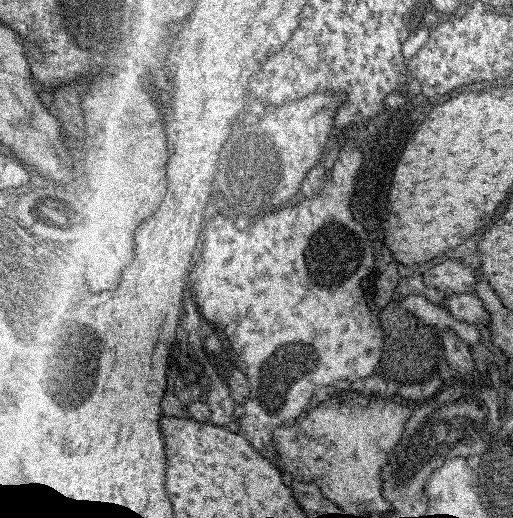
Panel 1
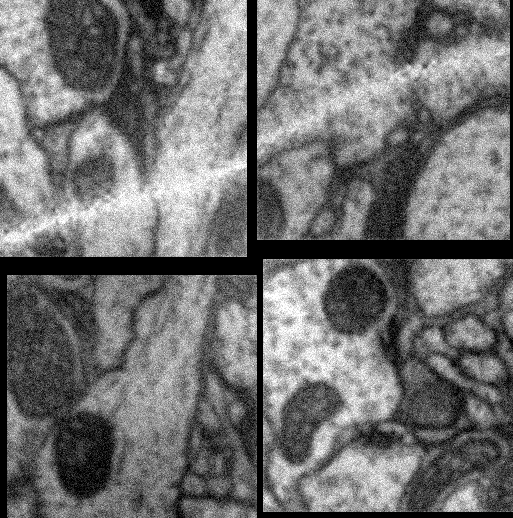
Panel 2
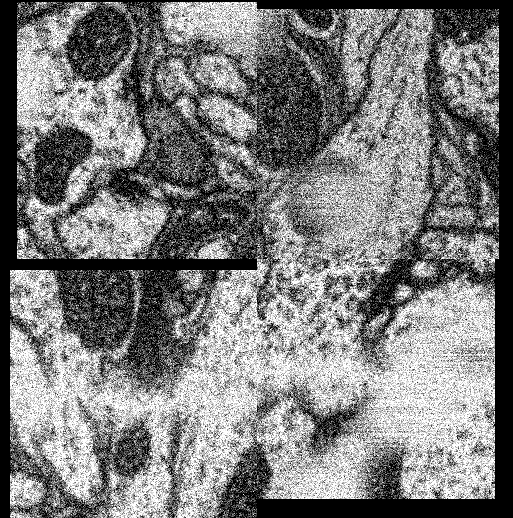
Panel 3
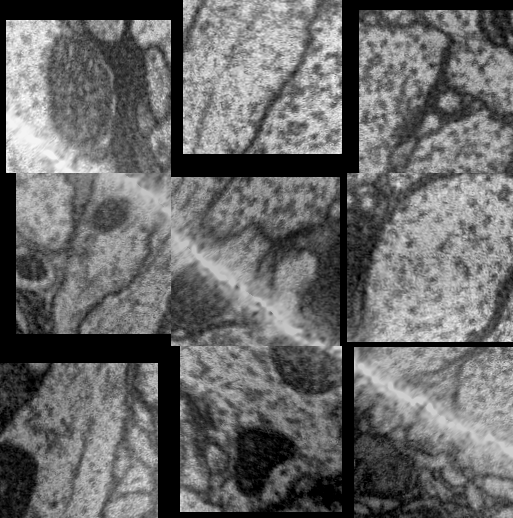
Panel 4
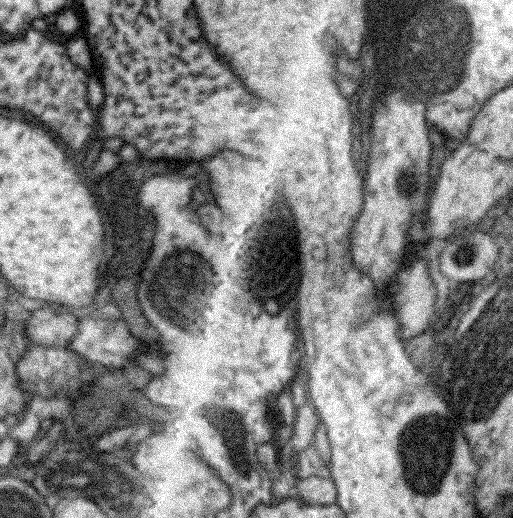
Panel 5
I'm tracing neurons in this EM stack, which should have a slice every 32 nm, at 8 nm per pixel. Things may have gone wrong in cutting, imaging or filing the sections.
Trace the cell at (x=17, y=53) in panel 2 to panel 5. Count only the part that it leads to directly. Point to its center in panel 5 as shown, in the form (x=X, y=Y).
(x=452, y=59)

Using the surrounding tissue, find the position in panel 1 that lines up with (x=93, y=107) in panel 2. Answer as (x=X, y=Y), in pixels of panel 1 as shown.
(x=102, y=68)

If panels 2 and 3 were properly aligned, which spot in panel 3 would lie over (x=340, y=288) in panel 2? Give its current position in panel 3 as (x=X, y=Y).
(x=85, y=35)

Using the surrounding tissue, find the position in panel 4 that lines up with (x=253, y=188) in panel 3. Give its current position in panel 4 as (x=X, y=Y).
(x=448, y=493)

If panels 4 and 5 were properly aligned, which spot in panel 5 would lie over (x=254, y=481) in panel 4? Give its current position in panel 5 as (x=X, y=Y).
(x=234, y=458)

